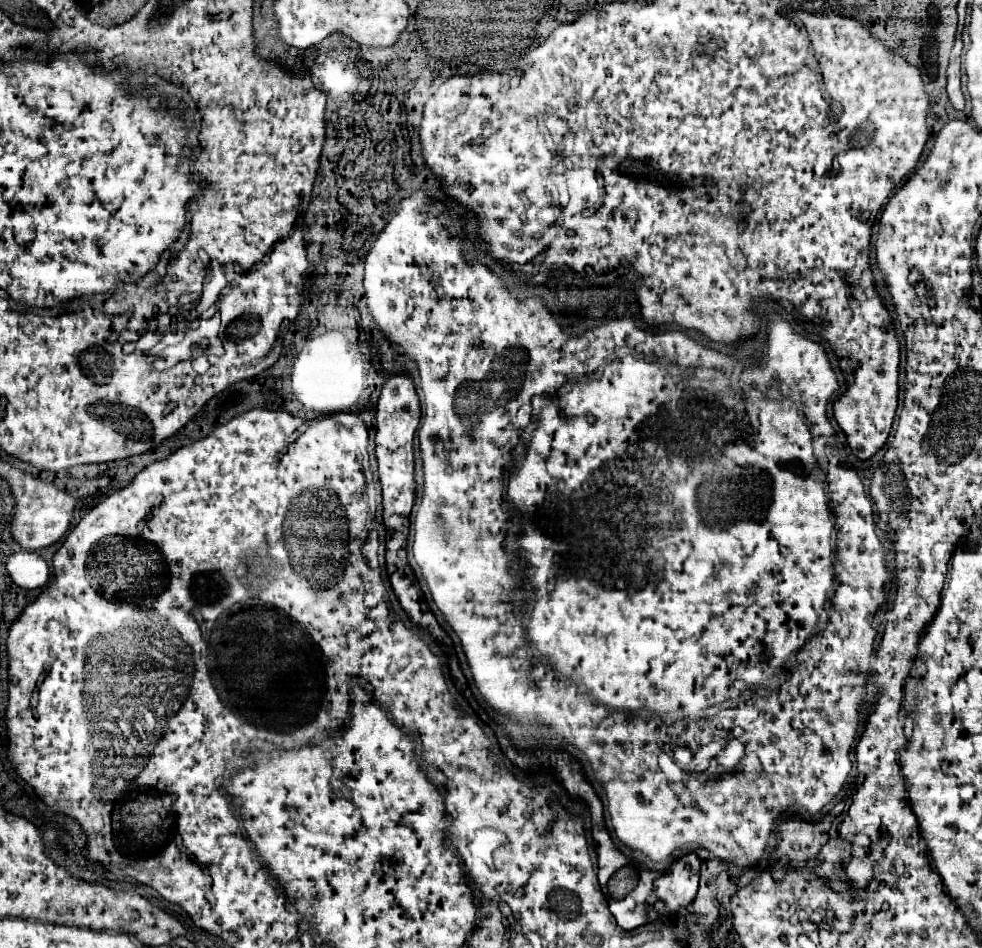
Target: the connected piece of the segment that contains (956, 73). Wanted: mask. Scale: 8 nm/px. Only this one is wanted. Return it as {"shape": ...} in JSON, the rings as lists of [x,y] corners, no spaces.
{"shape":[[[960,35],[956,37],[956,43],[950,53],[950,65],[948,65],[948,97],[956,109],[964,109],[964,93],[960,89],[960,53],[962,53],[962,39]]]}

